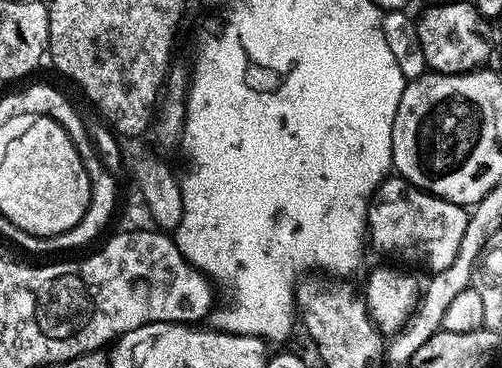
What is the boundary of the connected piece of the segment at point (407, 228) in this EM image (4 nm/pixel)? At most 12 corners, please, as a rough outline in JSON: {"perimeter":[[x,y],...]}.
{"perimeter":[[391,175],[366,216],[380,252],[433,275],[469,212]]}

